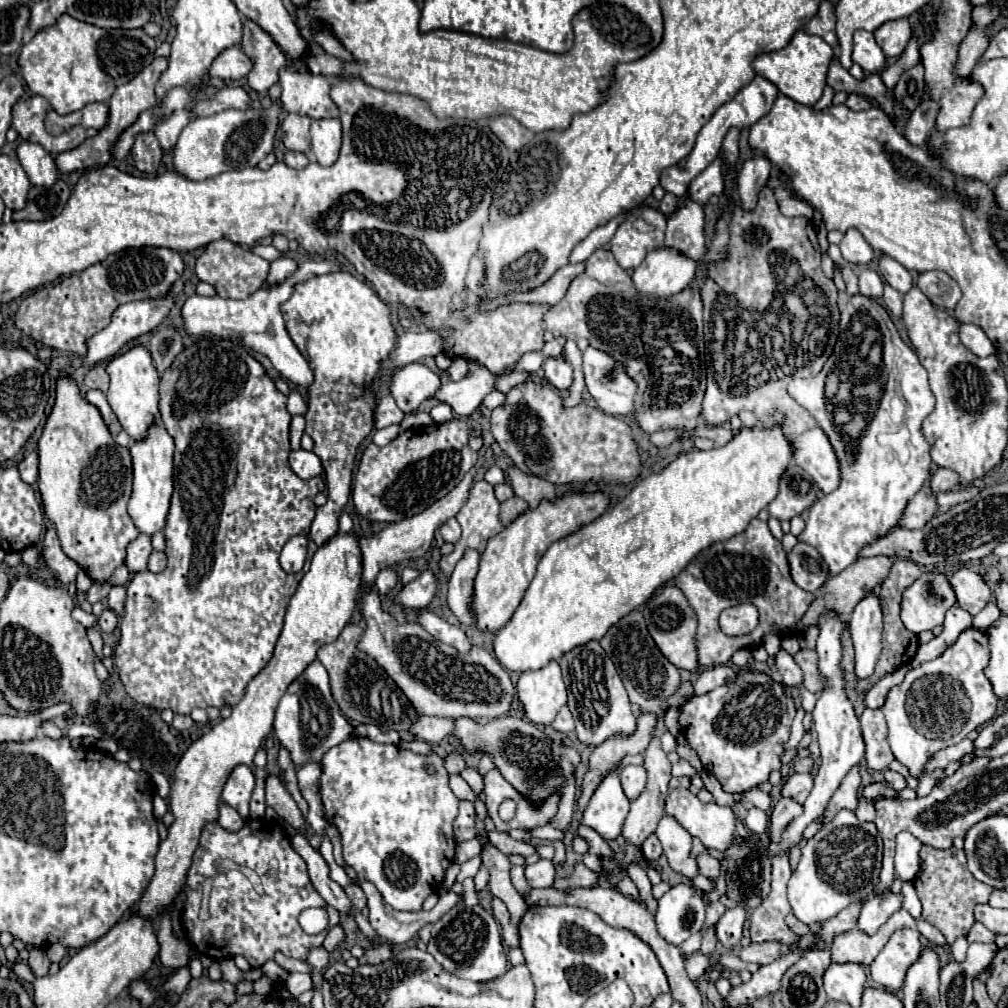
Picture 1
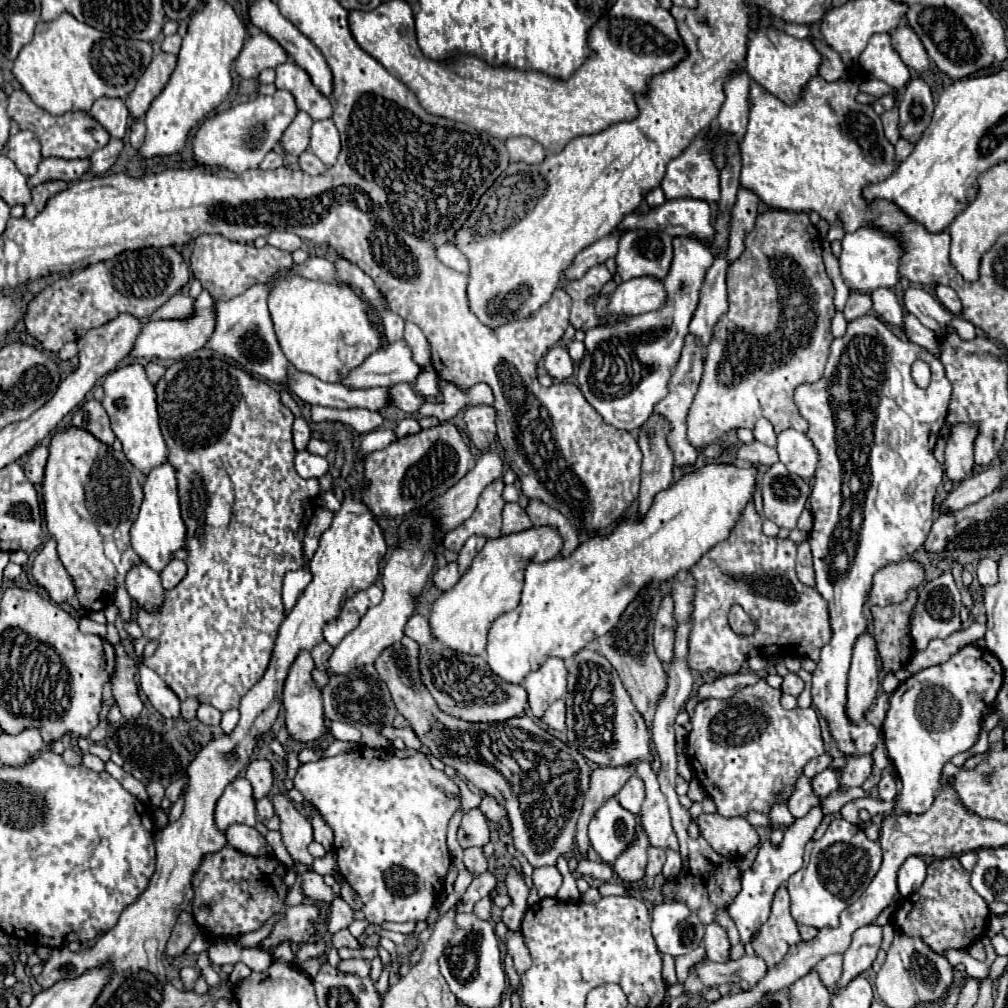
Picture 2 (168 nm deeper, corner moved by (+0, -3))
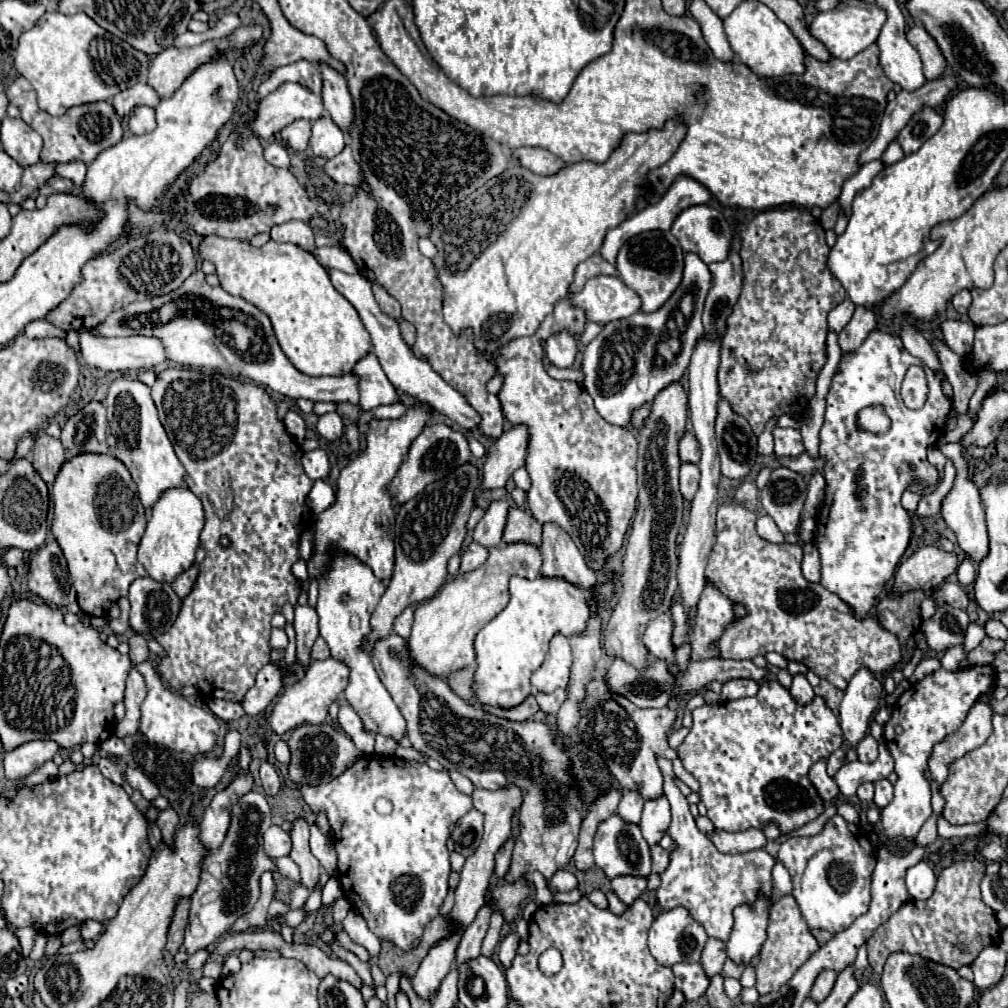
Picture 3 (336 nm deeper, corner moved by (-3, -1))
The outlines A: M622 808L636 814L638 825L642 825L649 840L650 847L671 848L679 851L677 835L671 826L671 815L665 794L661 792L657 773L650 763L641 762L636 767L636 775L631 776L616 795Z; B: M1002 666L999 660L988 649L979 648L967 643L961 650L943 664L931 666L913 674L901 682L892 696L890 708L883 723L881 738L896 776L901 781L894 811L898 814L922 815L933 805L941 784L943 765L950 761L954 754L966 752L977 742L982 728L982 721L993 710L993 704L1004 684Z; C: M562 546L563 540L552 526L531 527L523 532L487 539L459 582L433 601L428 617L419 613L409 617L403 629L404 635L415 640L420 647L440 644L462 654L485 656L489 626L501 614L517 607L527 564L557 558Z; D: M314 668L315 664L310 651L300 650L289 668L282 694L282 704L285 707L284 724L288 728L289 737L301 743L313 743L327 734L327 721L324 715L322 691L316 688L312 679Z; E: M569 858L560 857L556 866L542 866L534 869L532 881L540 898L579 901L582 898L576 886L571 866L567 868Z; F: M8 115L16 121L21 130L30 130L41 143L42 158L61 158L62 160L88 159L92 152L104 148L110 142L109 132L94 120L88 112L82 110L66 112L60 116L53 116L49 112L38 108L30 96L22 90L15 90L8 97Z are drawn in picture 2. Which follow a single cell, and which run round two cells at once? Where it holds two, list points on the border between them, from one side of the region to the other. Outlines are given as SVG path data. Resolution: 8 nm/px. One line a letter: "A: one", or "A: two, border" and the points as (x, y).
A: two, border (637, 774), (645, 790), (644, 799), (637, 814)
B: one
C: two, border (428, 617), (427, 623), (430, 635), (435, 643)
D: one
E: two, border (556, 866), (556, 869), (562, 876), (561, 885), (555, 894), (556, 896)
F: one

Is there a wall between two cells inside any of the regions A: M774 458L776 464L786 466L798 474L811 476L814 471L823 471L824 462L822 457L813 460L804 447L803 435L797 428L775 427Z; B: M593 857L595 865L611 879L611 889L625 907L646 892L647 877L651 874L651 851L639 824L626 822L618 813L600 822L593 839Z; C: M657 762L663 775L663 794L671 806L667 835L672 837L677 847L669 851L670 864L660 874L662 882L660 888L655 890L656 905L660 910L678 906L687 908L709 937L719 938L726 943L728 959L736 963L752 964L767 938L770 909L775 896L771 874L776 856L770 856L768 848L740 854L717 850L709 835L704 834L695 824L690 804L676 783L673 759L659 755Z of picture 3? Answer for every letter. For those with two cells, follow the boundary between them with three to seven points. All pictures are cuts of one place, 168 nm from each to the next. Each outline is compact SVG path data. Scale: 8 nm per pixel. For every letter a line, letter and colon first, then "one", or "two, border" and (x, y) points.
A: two, border (805, 451), (798, 456), (778, 455), (775, 458)
B: two, border (646, 877), (625, 873), (616, 875), (611, 879)
C: two, border (773, 898), (760, 890), (751, 901), (740, 903), (732, 911), (733, 924), (725, 942)

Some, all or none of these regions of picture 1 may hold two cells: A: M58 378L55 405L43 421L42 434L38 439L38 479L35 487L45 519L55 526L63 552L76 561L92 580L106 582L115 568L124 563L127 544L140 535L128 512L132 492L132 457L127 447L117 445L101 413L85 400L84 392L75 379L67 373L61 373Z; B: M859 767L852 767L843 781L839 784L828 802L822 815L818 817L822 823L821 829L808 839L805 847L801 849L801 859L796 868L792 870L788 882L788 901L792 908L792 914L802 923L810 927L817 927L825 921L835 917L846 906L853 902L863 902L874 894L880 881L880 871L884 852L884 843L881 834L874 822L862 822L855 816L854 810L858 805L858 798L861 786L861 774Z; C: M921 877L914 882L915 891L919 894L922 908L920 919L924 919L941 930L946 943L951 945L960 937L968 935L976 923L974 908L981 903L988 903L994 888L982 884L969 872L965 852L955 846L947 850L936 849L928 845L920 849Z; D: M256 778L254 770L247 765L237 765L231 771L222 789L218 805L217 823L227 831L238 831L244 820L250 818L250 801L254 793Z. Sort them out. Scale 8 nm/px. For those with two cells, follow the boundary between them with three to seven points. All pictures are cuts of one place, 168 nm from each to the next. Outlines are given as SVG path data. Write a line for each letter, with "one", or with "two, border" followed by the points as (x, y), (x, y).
A: one
B: two, border (853, 810), (843, 808), (829, 822), (822, 824)
C: one
D: two, border (221, 800), (230, 804), (244, 819)

